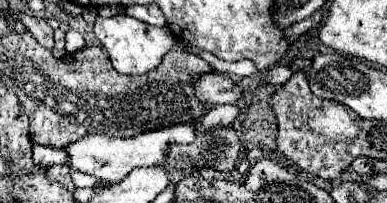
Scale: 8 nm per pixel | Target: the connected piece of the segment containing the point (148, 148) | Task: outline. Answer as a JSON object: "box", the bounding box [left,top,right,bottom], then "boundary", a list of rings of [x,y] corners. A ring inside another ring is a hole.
{"box":[66,123,196,183],"boundary":[[[176,123],[172,127],[162,127],[162,131],[148,131],[136,137],[128,137],[128,139],[110,137],[110,135],[86,135],[84,139],[78,139],[76,143],[70,143],[66,147],[66,155],[68,155],[66,165],[70,171],[82,171],[100,181],[120,183],[120,179],[124,179],[136,167],[162,165],[168,155],[170,145],[176,145],[176,143],[190,145],[194,137],[196,137],[194,123]]]}

